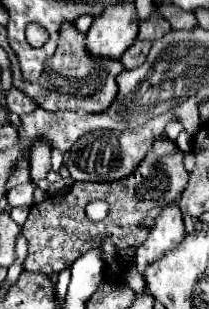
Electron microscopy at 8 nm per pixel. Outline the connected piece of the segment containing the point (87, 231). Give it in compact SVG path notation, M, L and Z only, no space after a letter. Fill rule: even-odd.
M165 139L165 141L157 141L151 153L143 159L143 165L139 165L139 169L135 169L135 173L123 181L115 181L107 185L75 181L73 187L65 189L63 193L49 195L45 201L35 205L37 215L27 217L21 229L21 233L29 243L29 251L23 261L23 271L43 273L43 275L59 273L67 269L85 251L97 247L101 251L101 259L109 269L107 279L113 281L111 273L121 275L131 265L131 259L125 257L125 251L141 247L147 239L149 231L141 223L147 217L149 209L175 205L183 189L187 187L187 177L189 175L183 167L183 153ZM93 199L103 199L111 205L109 217L101 223L93 223L85 215L85 205Z

